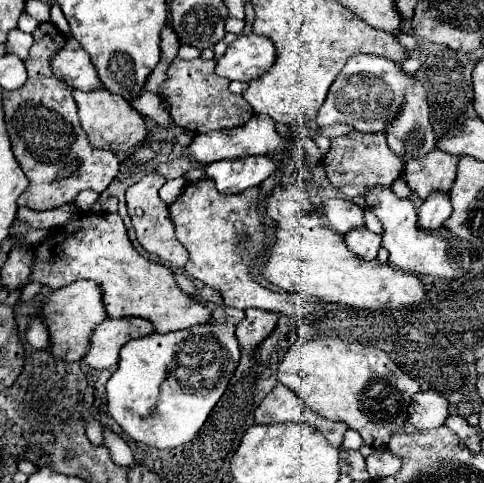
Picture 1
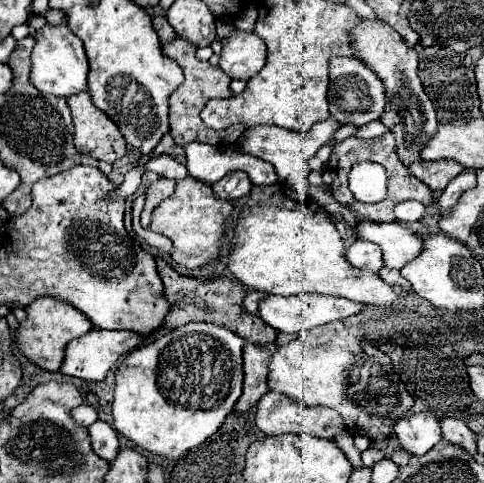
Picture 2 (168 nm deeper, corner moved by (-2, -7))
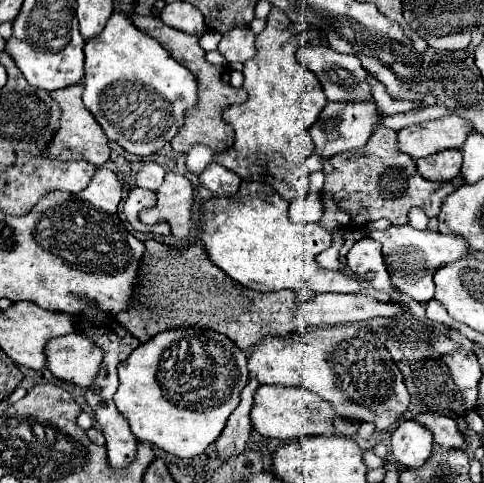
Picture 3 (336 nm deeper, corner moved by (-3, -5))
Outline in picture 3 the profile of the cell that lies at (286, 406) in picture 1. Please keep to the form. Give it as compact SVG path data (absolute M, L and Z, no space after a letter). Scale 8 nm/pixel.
M261 385L255 391L255 403L251 411L253 427L265 437L277 437L281 441L297 439L305 435L327 435L333 427L335 411L331 403L315 397L315 393L297 387L277 387L277 385Z

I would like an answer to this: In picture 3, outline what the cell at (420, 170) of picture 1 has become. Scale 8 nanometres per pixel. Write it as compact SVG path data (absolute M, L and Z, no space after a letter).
M443 151L435 153L435 157L425 157L415 161L417 171L429 181L453 181L461 171L461 151Z

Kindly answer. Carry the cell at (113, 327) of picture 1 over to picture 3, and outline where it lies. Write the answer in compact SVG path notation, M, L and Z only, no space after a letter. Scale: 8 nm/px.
M81 331L47 343L47 369L57 379L89 387L95 381L101 361L101 347Z

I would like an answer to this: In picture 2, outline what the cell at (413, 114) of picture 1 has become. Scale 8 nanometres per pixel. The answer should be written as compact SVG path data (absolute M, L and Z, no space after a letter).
M360 17L350 29L350 43L354 49L354 57L362 59L366 67L370 67L384 83L386 89L386 107L382 111L382 123L396 135L398 155L404 165L412 165L420 161L420 149L428 143L428 139L436 133L436 109L432 99L426 95L422 81L418 77L418 53L408 47L402 37L382 19L364 19Z

